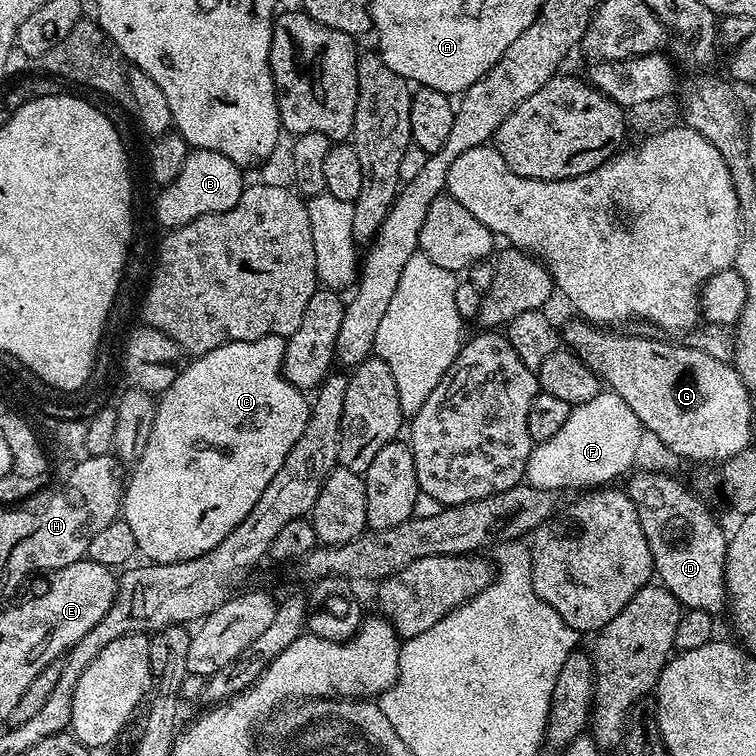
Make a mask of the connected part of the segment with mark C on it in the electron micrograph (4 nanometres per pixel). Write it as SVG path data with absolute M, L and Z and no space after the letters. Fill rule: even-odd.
M267 336L250 342L234 342L226 346L218 346L218 350L210 350L204 356L195 357L185 368L181 367L176 373L174 382L159 397L154 426L150 430L150 442L146 442L146 450L142 450L142 458L131 469L132 477L127 477L126 487L122 492L122 519L130 526L134 533L134 542L139 555L145 561L154 564L177 564L183 560L196 560L202 554L212 552L246 514L254 507L254 502L262 498L262 490L270 486L270 478L278 474L282 462L286 462L286 454L298 442L302 430L306 430L310 400L301 389L296 388L284 377L284 346L286 340L282 336Z

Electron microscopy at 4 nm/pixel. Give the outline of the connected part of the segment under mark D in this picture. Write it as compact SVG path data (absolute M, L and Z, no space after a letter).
M636 472L627 477L626 491L638 510L638 518L642 522L642 530L646 534L646 542L650 546L652 567L655 575L660 576L659 583L685 609L706 610L713 614L725 611L729 603L728 587L724 581L724 567L726 566L726 550L728 536L726 528L712 517L712 512L691 492L683 488L672 476L664 472Z

